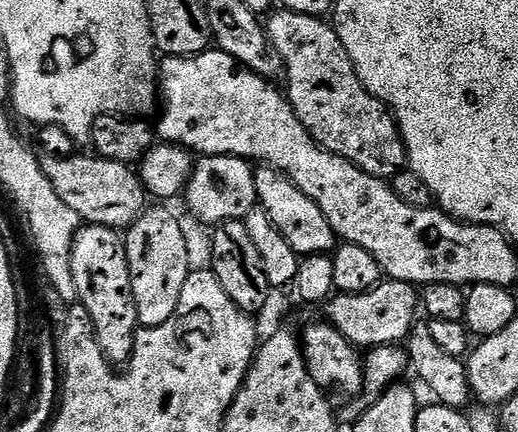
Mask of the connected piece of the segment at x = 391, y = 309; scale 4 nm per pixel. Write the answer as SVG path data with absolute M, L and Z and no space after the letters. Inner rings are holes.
M382 280L363 294L335 293L324 308L330 325L336 327L354 347L393 346L405 343L410 337L416 316L420 314L420 294L409 282Z

